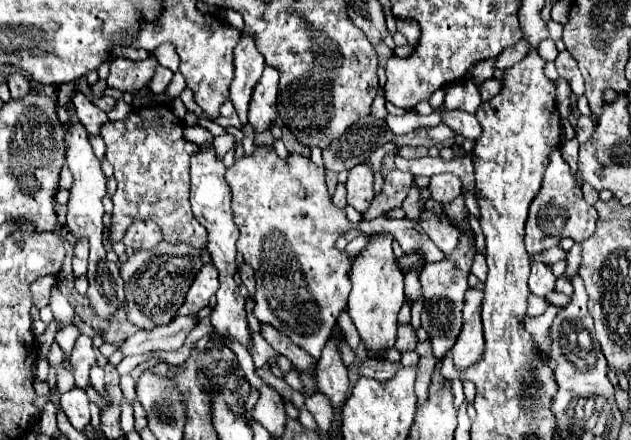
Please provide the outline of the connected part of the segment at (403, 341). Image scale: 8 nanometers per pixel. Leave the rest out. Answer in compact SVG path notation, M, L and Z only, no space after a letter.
M400 326L400 336L396 338L396 348L400 352L406 352L406 350L414 350L418 344L418 338L416 338L416 332L412 330L412 326Z

